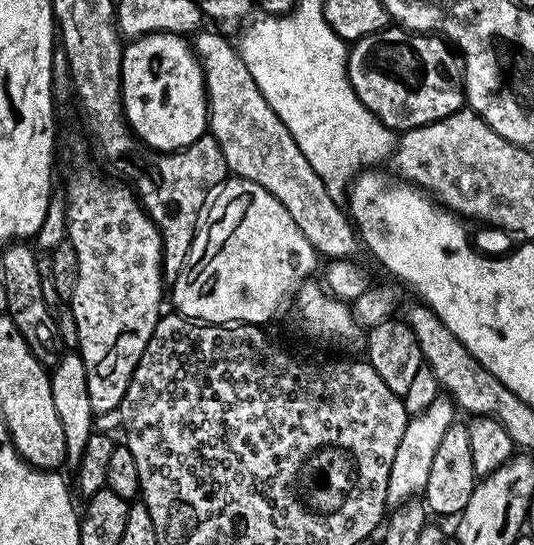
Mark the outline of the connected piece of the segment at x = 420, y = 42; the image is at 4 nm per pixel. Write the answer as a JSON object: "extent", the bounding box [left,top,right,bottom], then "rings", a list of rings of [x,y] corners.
{"extent":[348,28,464,132],"rings":[[[387,28],[376,32],[372,36],[364,36],[356,43],[353,43],[349,47],[348,53],[350,59],[348,60],[348,76],[350,77],[350,83],[352,88],[356,92],[356,96],[360,96],[360,100],[364,104],[364,108],[368,108],[372,113],[380,119],[380,121],[388,127],[389,130],[395,132],[405,132],[408,130],[414,130],[417,126],[427,126],[432,124],[436,120],[441,118],[446,118],[450,114],[456,113],[456,111],[463,109],[464,106],[464,86],[460,81],[459,75],[458,78],[445,66],[444,63],[450,58],[451,47],[447,45],[445,41],[439,40],[437,37],[431,36],[429,34],[415,34],[409,30],[404,30],[401,28]]]}

